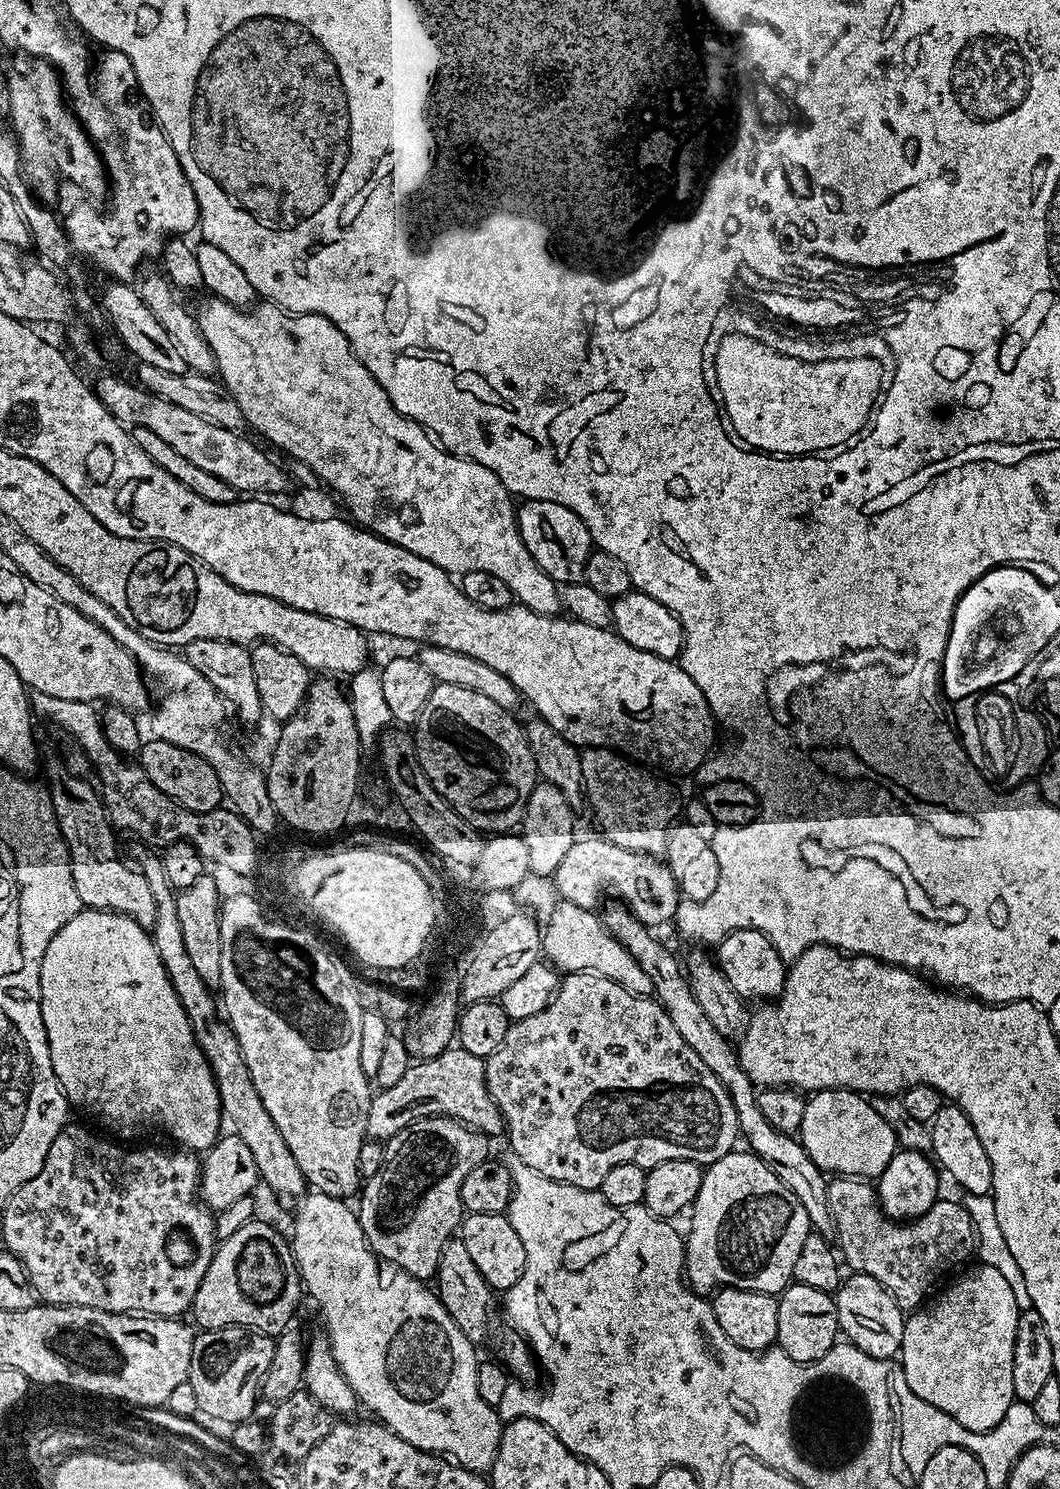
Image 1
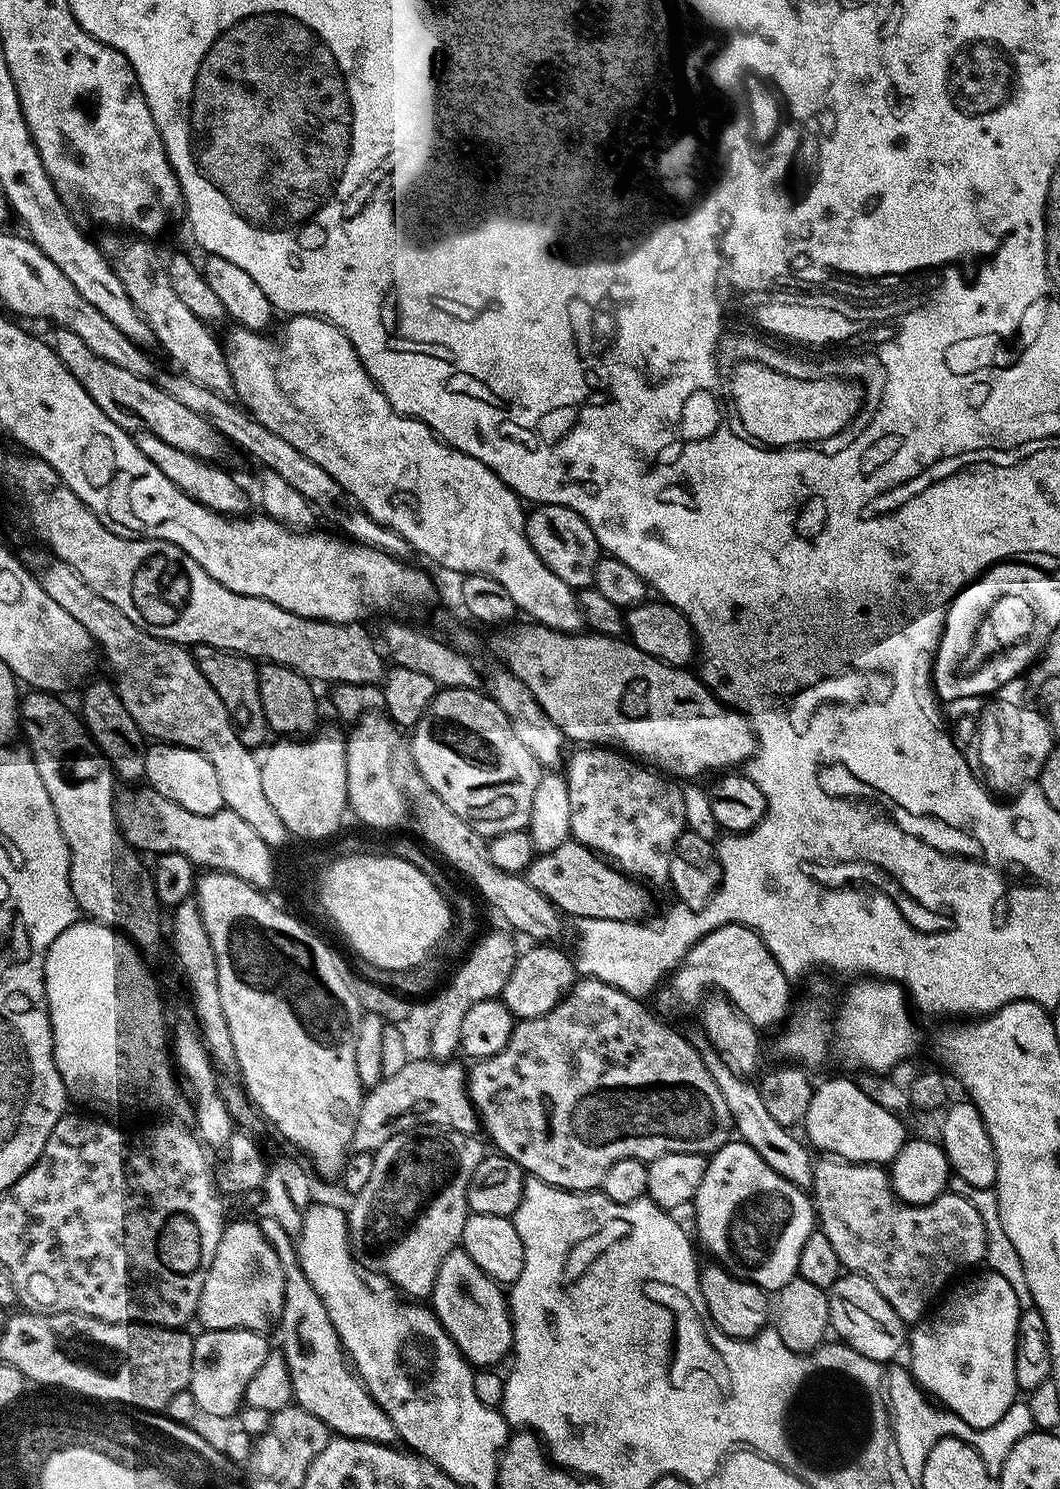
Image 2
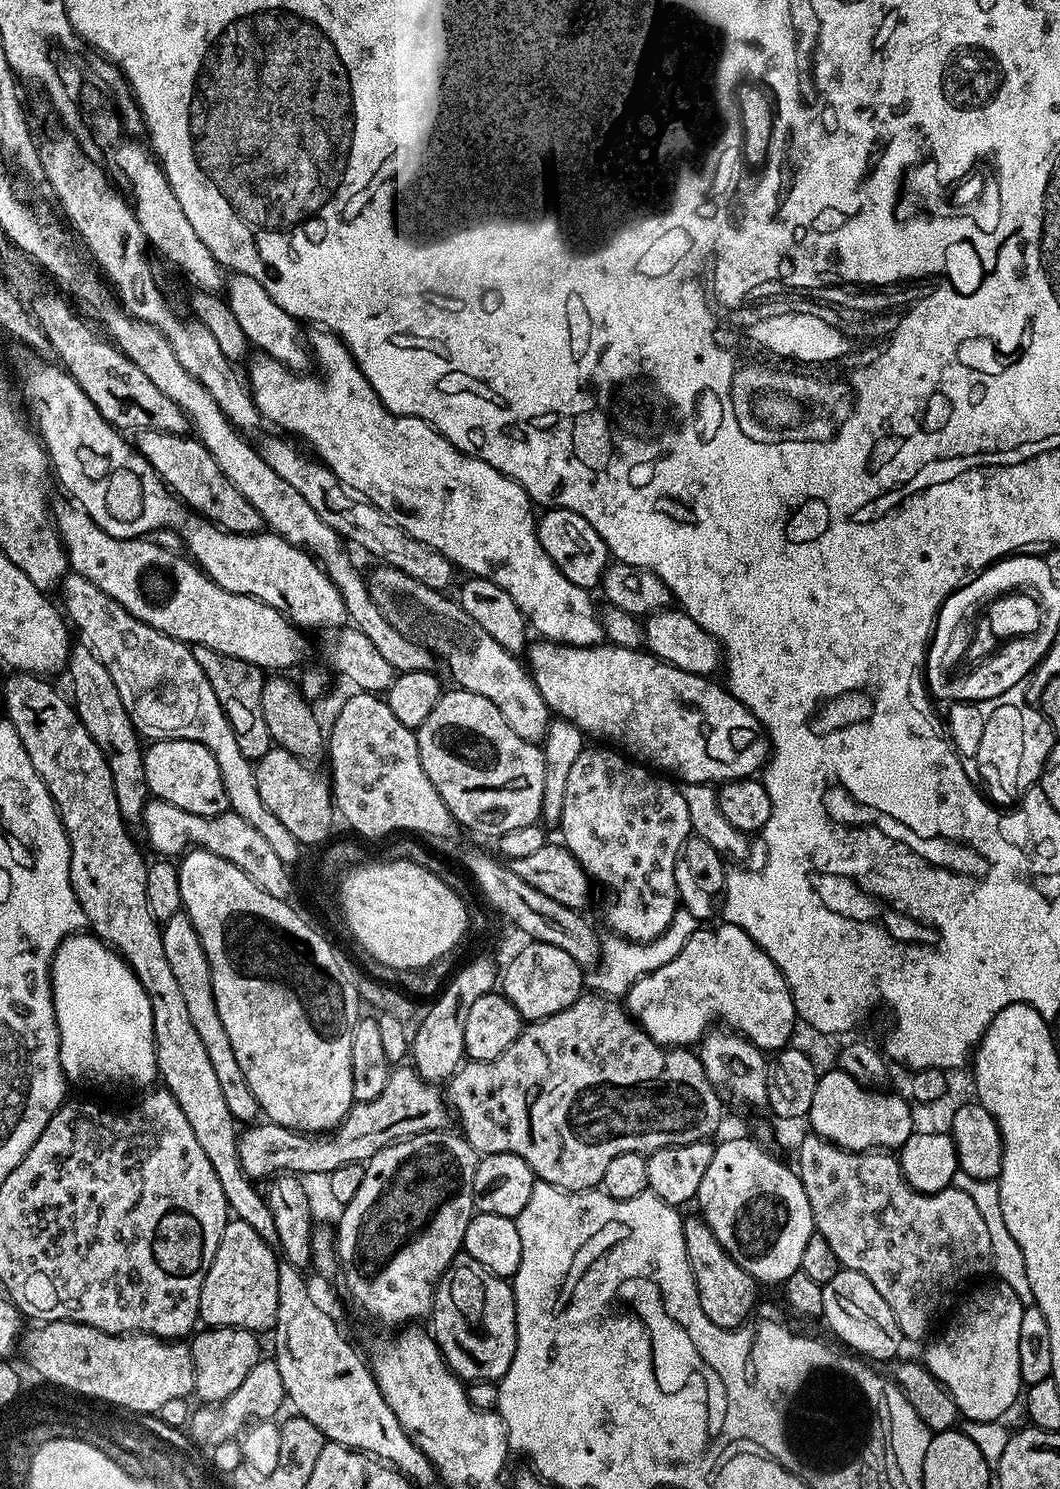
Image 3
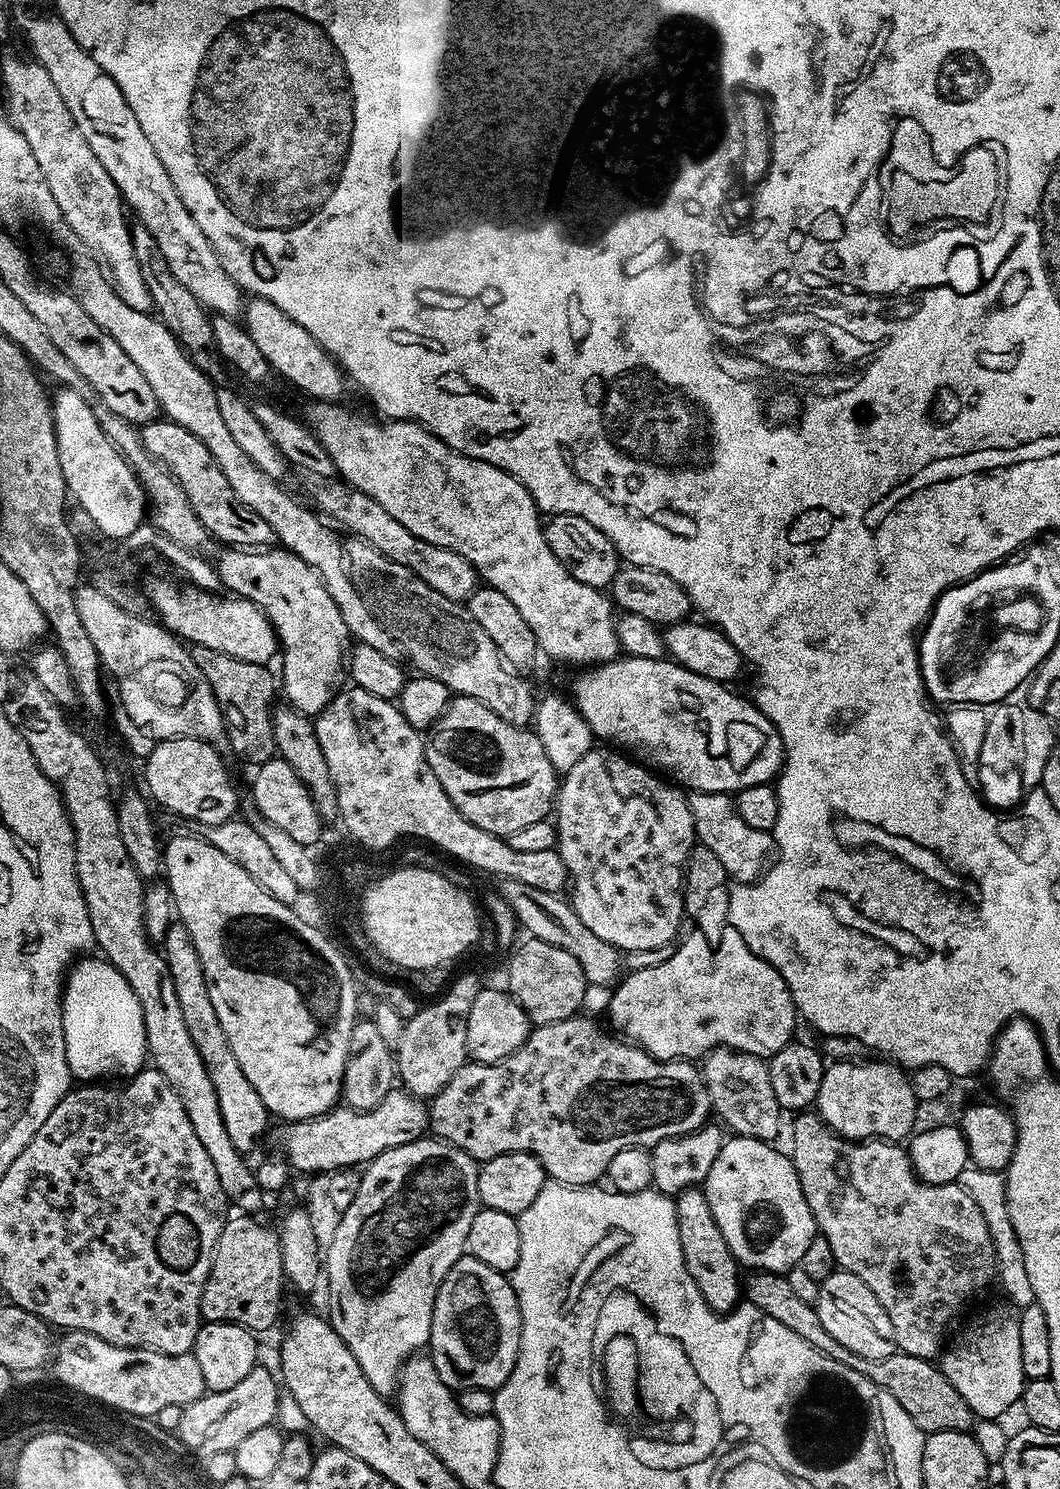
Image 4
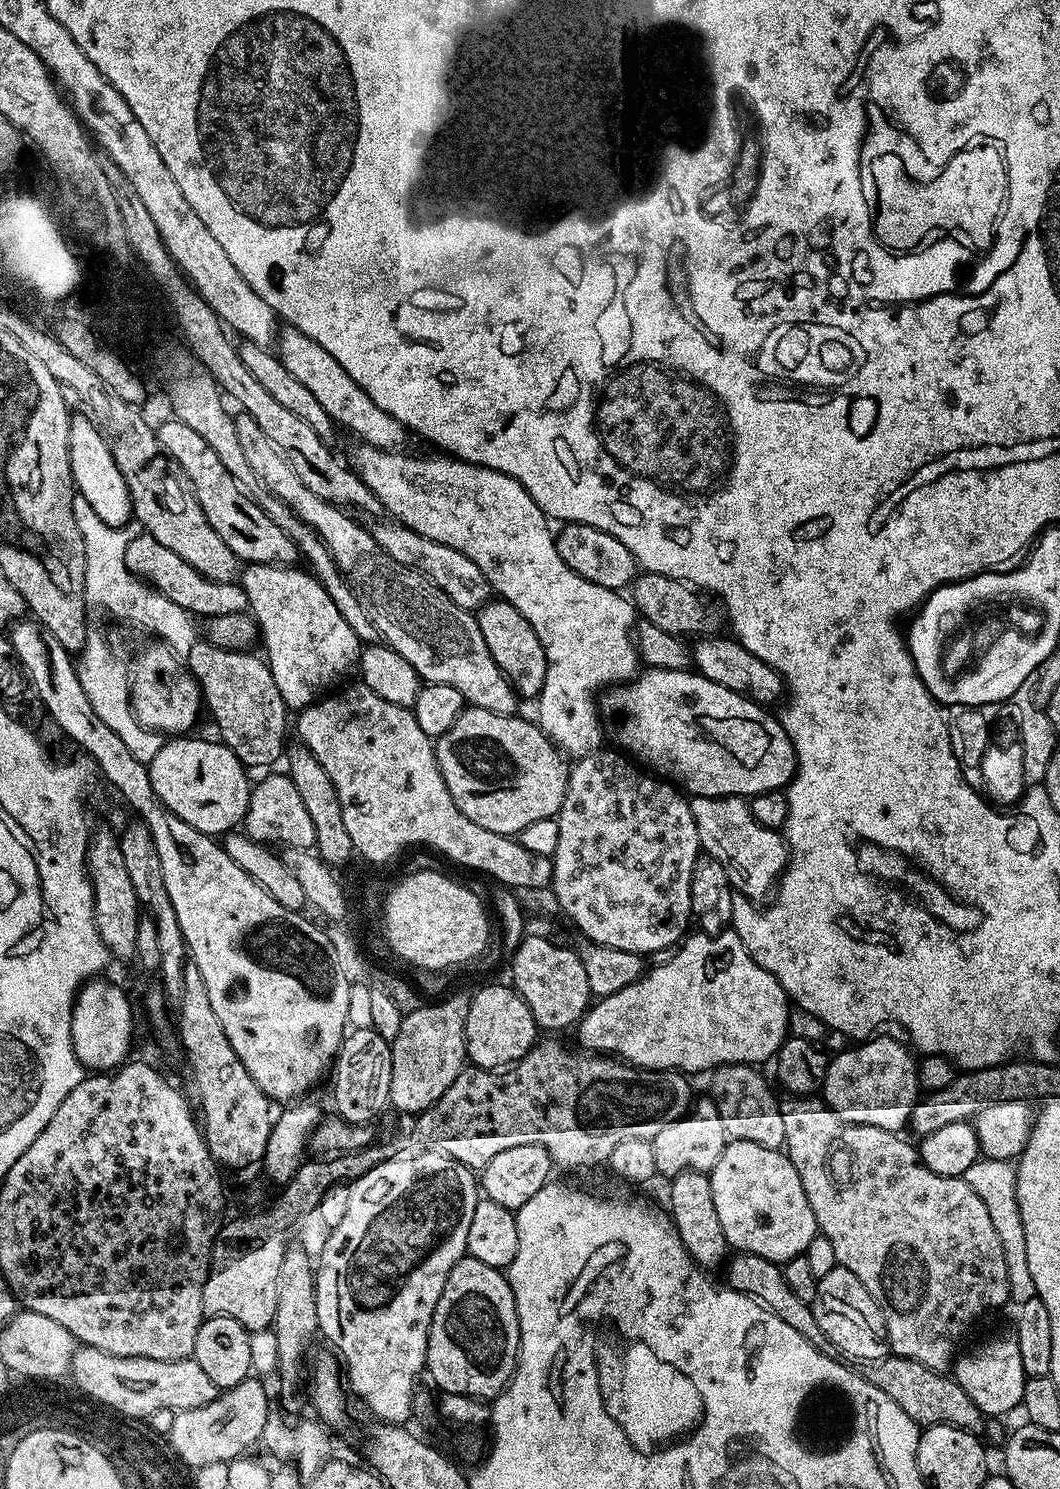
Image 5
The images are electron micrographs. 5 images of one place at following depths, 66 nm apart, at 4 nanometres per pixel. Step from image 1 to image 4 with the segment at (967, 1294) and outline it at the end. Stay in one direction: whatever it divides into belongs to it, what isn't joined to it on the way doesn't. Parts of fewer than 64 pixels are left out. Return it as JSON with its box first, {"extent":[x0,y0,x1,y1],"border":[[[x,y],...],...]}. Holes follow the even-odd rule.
{"extent":[938,1307,1026,1420],"border":[[[1015,1307],[988,1308],[973,1324],[964,1328],[964,1333],[953,1342],[952,1348],[945,1347],[938,1360],[944,1377],[962,1394],[966,1406],[970,1406],[973,1417],[980,1420],[996,1420],[1011,1404],[1015,1405],[1024,1392],[1026,1377],[1022,1370],[1022,1345],[1018,1339],[1018,1312]]]}

